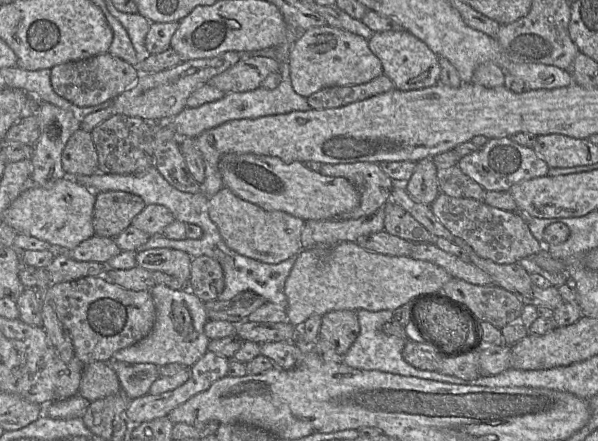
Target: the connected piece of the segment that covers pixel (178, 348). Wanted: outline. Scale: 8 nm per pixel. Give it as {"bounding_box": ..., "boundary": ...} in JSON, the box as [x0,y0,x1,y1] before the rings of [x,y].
{"bounding_box":[113,284,210,368],"boundary":[[[156,284],[150,293],[156,308],[156,320],[151,332],[137,343],[118,350],[113,360],[152,363],[158,367],[179,363],[190,368],[208,351],[210,339],[204,333],[208,321],[204,302],[189,289],[173,290],[164,284]]]}

